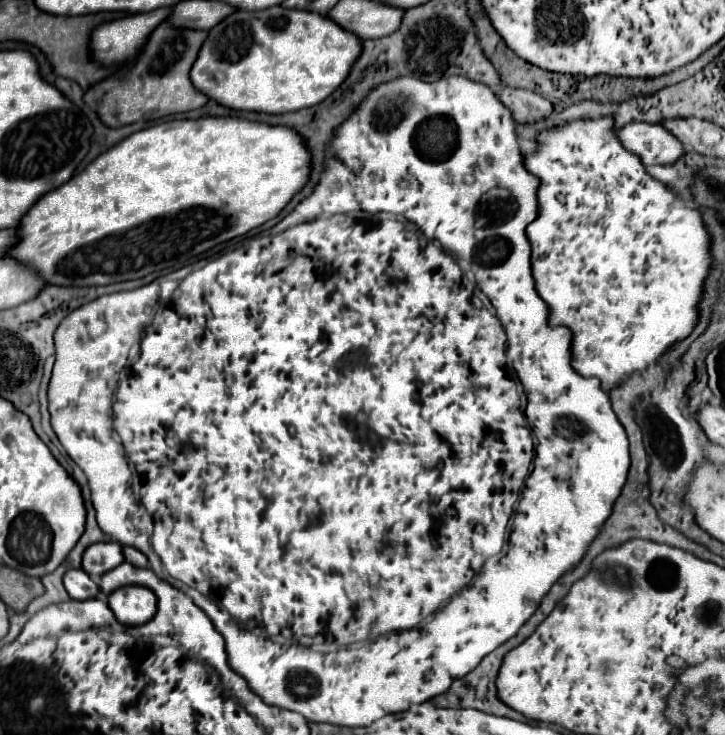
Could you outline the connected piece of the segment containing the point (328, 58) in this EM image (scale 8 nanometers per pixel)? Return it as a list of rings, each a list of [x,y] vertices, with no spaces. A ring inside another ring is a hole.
[[[271,6],[265,10],[239,10],[219,22],[209,30],[205,46],[199,52],[197,62],[191,70],[191,82],[209,98],[215,98],[219,104],[233,110],[257,110],[269,114],[283,114],[299,108],[307,108],[323,102],[329,94],[339,88],[347,78],[355,60],[363,52],[361,38],[335,26],[331,18],[307,12],[307,10],[287,10],[283,6]]]

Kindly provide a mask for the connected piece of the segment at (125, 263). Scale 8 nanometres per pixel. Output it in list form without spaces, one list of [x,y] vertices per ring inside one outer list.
[[[203,116],[197,120],[183,118],[183,120],[161,122],[121,140],[117,146],[97,156],[81,174],[75,174],[71,182],[43,196],[41,202],[37,202],[31,208],[31,214],[27,214],[27,218],[23,218],[21,222],[23,242],[19,242],[19,246],[15,248],[13,258],[33,264],[39,270],[39,274],[45,278],[45,282],[51,286],[101,286],[101,284],[115,284],[123,280],[143,278],[147,274],[161,272],[165,268],[179,268],[195,260],[199,254],[211,250],[213,246],[243,236],[249,230],[275,218],[291,202],[291,198],[303,190],[303,186],[309,180],[309,174],[311,174],[311,154],[307,150],[307,142],[303,142],[303,138],[299,138],[299,132],[291,126],[271,126],[265,122],[251,122],[237,116]]]

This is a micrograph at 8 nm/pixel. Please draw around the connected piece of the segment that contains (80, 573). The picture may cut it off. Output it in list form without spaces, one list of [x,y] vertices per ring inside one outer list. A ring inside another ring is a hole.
[[[67,570],[63,582],[73,600],[91,600],[101,592],[99,584],[95,584],[85,570]]]

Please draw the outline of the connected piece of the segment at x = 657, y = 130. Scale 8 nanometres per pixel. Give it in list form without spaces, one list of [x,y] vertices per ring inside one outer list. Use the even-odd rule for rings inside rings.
[[[633,122],[633,124],[627,124],[621,132],[619,132],[619,140],[631,148],[631,152],[635,154],[641,154],[641,160],[645,166],[653,166],[653,164],[659,164],[659,166],[671,166],[675,164],[683,154],[685,154],[685,144],[673,136],[665,126],[661,124],[639,124],[639,122]]]

